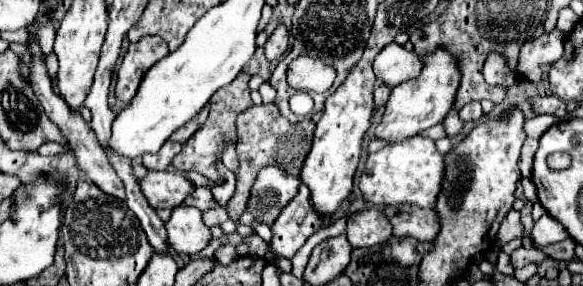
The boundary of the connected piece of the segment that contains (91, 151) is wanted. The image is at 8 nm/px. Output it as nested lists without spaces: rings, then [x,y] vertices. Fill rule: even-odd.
[[[31,37],[29,39],[29,49],[33,51],[33,65],[31,65],[31,77],[29,77],[29,83],[37,95],[37,99],[41,101],[41,105],[45,107],[45,113],[47,117],[61,129],[61,133],[65,133],[65,139],[67,139],[67,147],[75,153],[75,159],[77,159],[77,167],[99,187],[103,189],[105,193],[117,197],[117,199],[125,199],[125,189],[123,189],[123,183],[121,179],[117,177],[117,173],[113,171],[113,167],[109,165],[107,157],[105,157],[105,151],[101,149],[93,129],[83,121],[81,113],[73,113],[73,109],[69,109],[69,105],[65,105],[65,101],[61,101],[61,95],[57,95],[53,91],[53,85],[51,85],[51,79],[47,75],[47,69],[45,69],[45,63],[43,63],[43,57],[41,57],[41,49],[39,45],[35,43],[35,39]]]

